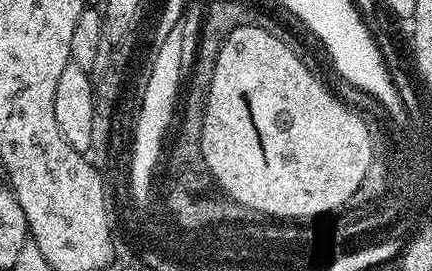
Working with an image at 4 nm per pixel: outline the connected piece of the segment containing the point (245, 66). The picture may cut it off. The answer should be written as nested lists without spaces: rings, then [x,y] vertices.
[[[238,28],[234,33],[229,33],[228,41],[220,45],[220,50],[215,55],[214,77],[210,81],[204,102],[200,148],[204,158],[203,166],[207,171],[219,173],[222,185],[220,190],[231,199],[239,199],[241,205],[276,221],[304,221],[300,219],[312,219],[315,215],[336,211],[340,206],[353,202],[348,192],[352,188],[359,188],[360,177],[364,175],[364,168],[368,167],[368,135],[364,135],[364,127],[360,127],[360,123],[356,123],[356,119],[352,119],[348,111],[340,110],[340,105],[337,106],[325,95],[325,89],[320,91],[320,87],[316,87],[318,83],[312,83],[312,79],[308,79],[308,71],[304,71],[304,67],[300,67],[300,63],[296,63],[296,59],[292,59],[292,55],[288,55],[288,51],[280,47],[280,43],[276,43],[279,37],[268,39],[268,35],[260,35],[260,31],[242,31]]]

